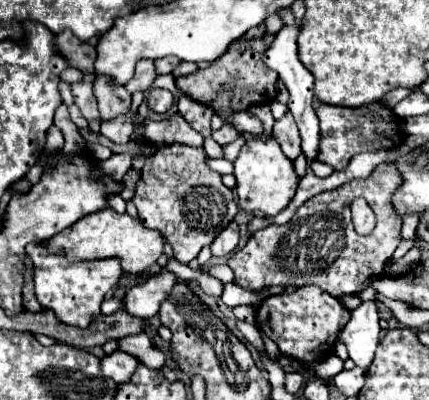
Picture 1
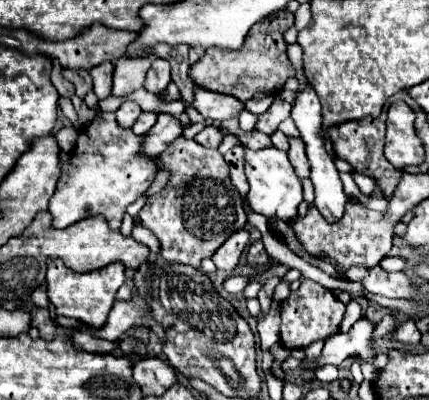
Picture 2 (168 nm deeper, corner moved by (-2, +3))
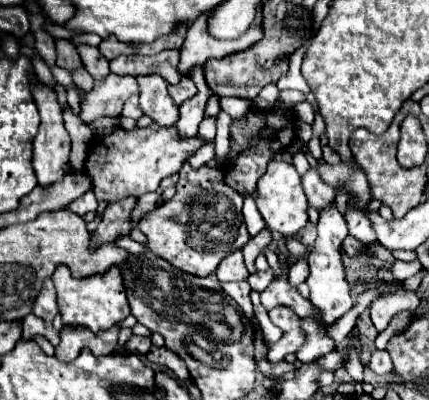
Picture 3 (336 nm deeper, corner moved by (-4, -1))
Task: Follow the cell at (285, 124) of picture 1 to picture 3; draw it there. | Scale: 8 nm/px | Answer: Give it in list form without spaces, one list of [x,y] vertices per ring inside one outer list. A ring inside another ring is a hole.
[[[310,167],[308,173],[302,175],[302,187],[308,197],[308,205],[318,211],[334,201],[334,189],[322,181],[318,169],[314,169],[314,167]]]

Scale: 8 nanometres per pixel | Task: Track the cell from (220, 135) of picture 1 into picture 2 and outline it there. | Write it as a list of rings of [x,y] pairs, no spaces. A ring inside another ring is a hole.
[[[204,127],[194,139],[196,139],[196,143],[200,143],[204,147],[216,149],[222,143],[222,133],[216,127]]]

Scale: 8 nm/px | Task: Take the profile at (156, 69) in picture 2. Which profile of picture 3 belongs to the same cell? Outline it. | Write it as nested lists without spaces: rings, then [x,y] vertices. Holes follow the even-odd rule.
[[[146,75],[138,77],[138,85],[142,111],[162,127],[174,125],[178,117],[178,107],[168,95],[166,79],[162,79],[160,75]]]

